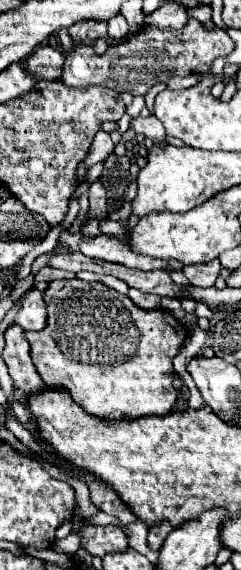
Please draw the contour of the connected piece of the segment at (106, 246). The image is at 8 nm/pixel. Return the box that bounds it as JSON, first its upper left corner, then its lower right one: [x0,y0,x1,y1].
[59,229,183,269]

